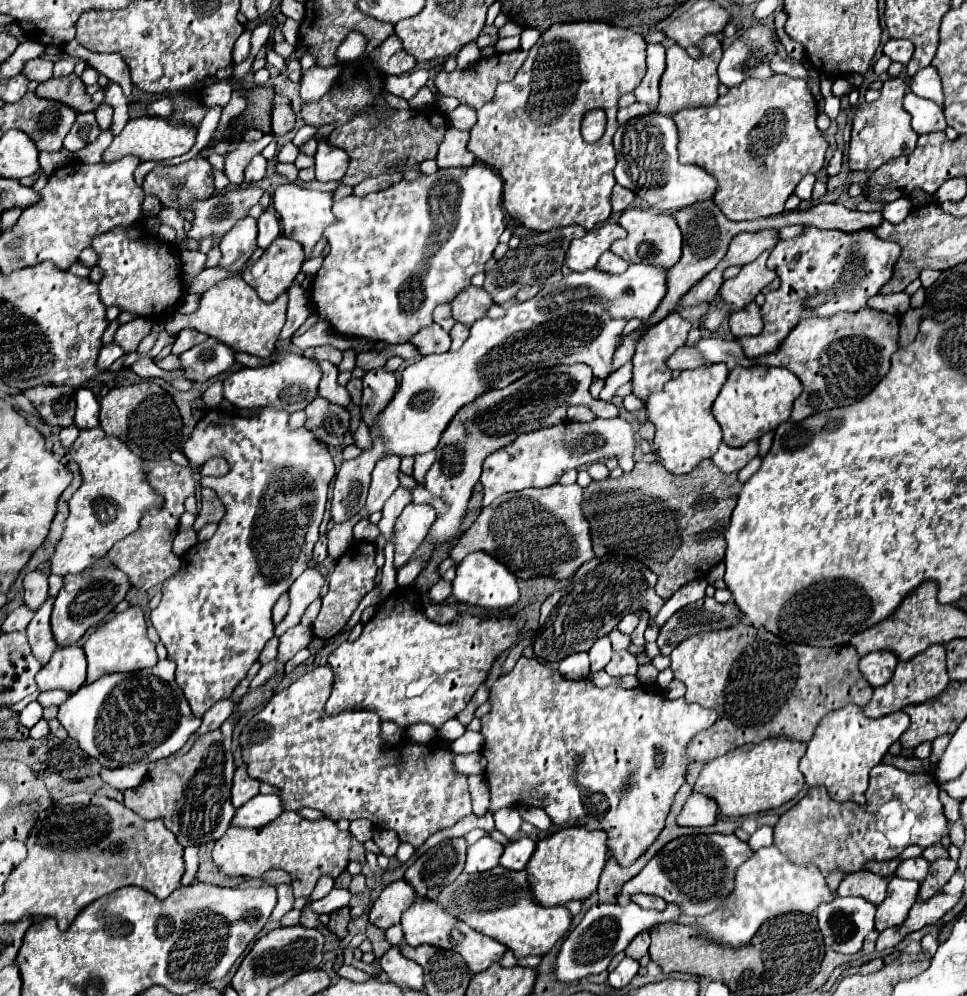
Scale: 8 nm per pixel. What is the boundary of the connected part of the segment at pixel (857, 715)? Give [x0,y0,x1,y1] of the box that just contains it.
[800,704,910,804]

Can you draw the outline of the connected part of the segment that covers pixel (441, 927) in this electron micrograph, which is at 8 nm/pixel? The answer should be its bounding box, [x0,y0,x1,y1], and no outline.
[402,900,506,974]

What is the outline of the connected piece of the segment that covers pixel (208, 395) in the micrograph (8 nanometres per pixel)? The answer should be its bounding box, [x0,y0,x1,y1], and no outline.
[201,381,223,407]

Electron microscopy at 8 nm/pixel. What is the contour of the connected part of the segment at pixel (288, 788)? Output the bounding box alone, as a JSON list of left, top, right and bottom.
[240,666,472,846]

